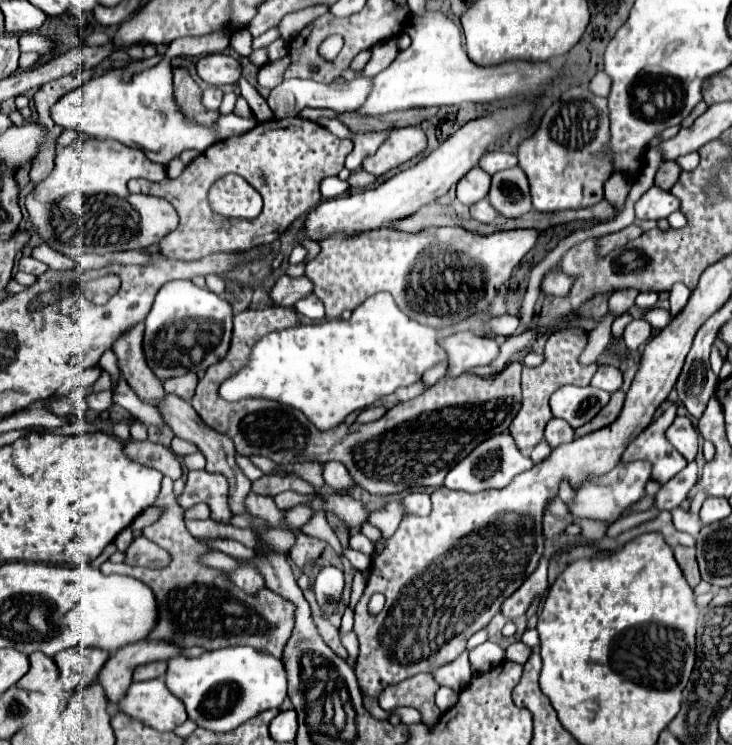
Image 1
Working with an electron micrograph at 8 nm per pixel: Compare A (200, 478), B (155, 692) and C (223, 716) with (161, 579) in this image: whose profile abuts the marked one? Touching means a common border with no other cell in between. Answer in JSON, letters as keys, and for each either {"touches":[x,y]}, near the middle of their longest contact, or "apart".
{"A":{"touches":[179,504]},"B":"apart","C":{"touches":[247,645]}}

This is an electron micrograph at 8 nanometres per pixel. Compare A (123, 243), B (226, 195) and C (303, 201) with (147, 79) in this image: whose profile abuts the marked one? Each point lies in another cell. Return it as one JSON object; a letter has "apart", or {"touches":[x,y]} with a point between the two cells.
{"A":{"touches":[131,147]},"B":"apart","C":{"touches":[229,137]}}

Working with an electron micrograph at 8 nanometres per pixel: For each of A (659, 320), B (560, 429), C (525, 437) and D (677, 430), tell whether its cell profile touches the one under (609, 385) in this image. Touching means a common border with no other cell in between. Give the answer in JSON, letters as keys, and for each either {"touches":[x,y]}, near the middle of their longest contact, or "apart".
{"A":"apart","B":"apart","C":{"touches":[593,374]},"D":"apart"}

